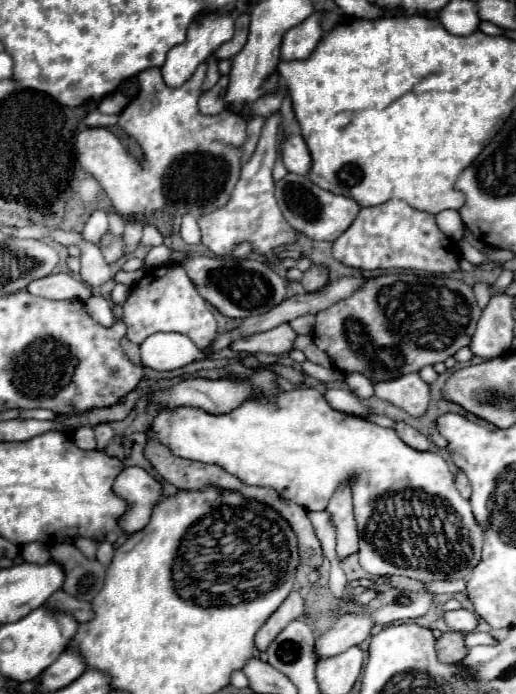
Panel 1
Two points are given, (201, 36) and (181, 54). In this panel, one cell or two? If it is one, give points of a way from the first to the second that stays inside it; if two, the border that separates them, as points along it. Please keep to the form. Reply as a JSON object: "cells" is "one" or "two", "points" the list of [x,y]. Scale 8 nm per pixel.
{"cells":"one","points":[[191,47]]}

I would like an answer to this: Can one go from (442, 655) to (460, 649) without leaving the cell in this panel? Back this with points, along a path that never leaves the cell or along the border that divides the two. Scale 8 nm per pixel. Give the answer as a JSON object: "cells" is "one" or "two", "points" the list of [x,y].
{"cells":"one","points":[[451,649]]}

